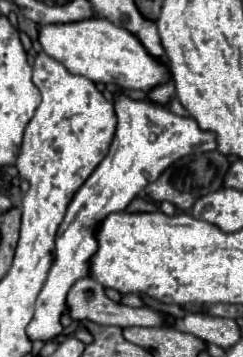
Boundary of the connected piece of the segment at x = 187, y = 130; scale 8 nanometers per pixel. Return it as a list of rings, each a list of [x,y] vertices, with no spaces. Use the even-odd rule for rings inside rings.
[[[115,94],[113,104],[117,114],[117,132],[113,136],[111,148],[103,158],[103,162],[95,168],[95,172],[85,180],[85,184],[73,196],[67,214],[57,230],[55,262],[37,298],[35,316],[27,326],[27,334],[31,340],[51,340],[53,336],[63,332],[59,318],[65,310],[65,296],[79,278],[87,276],[89,258],[97,250],[97,242],[93,238],[97,224],[107,214],[125,210],[127,204],[147,184],[155,182],[155,178],[159,178],[159,174],[167,170],[175,160],[189,154],[211,152],[217,148],[215,134],[201,130],[193,118],[177,116],[155,102],[131,100],[125,94]],[[151,134],[155,134],[155,142],[151,142]]]

